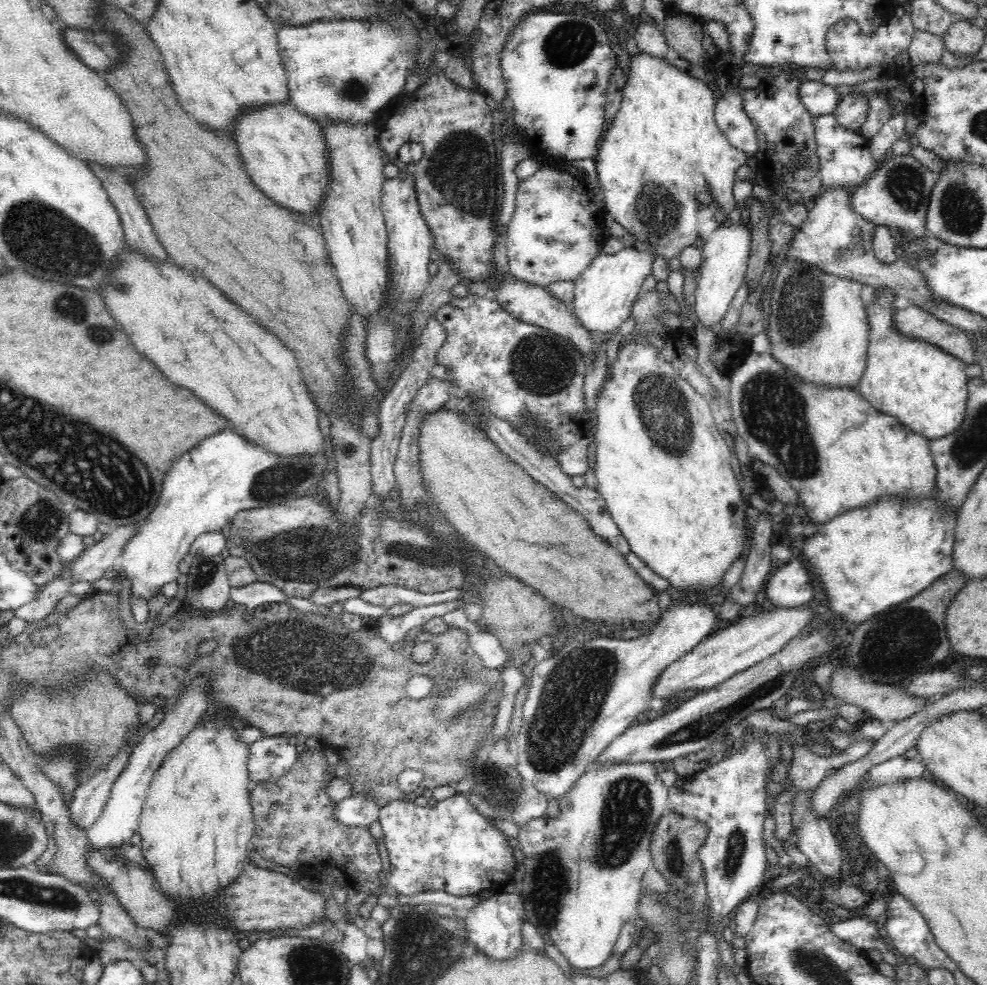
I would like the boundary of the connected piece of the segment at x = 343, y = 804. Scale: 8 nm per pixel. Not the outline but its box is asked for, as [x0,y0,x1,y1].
[334,790,379,828]

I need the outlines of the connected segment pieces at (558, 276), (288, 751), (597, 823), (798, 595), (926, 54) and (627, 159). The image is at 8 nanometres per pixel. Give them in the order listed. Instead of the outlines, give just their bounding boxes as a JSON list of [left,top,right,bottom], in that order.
[[506,166,608,287],[248,736,296,787],[513,762,670,969],[764,558,814,608],[908,30,945,68],[593,52,747,258]]

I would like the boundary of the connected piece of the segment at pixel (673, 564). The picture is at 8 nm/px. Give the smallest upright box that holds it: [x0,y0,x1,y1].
[595,338,747,594]

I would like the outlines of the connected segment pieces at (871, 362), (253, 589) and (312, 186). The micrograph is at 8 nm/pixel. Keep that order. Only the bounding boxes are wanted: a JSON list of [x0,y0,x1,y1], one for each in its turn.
[[857,286,969,441],[230,581,288,609],[234,100,330,213]]

